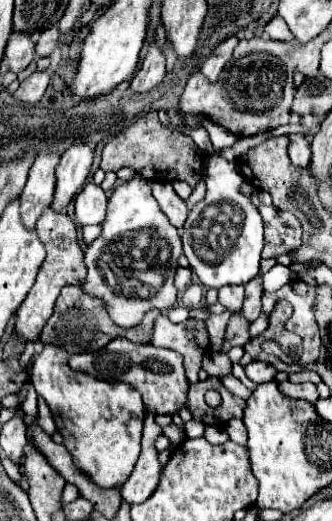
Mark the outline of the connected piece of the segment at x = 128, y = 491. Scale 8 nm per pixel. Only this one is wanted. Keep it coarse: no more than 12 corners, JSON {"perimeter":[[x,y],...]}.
{"perimeter":[[149,410],[143,452],[119,488],[129,504],[145,502],[159,484],[159,460],[153,442],[161,432]]}

